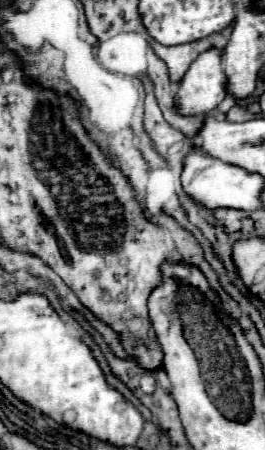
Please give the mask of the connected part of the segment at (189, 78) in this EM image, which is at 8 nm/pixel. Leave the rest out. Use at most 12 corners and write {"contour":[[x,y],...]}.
{"contour":[[203,52],[185,72],[175,112],[207,116],[225,98],[223,52]]}

